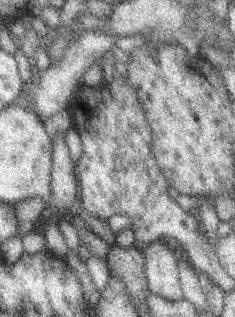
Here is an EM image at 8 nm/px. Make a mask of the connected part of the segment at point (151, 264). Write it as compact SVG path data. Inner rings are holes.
M150 243L142 249L144 258L144 279L147 291L165 300L178 301L181 287L178 277L178 263L169 245Z

